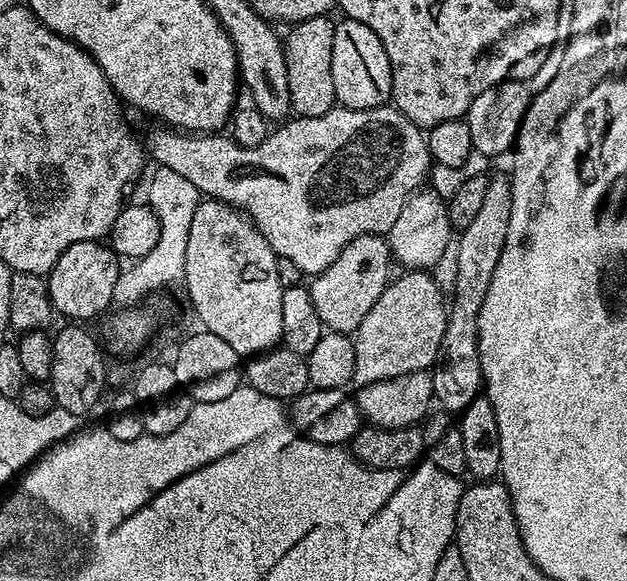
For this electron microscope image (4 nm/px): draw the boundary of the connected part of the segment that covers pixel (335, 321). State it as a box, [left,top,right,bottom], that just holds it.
[309,234,393,335]

